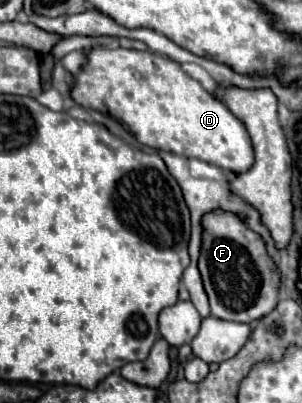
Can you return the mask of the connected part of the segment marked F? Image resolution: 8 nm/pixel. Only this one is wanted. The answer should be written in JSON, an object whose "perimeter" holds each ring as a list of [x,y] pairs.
{"perimeter":[[[222,209],[204,213],[200,225],[202,247],[198,257],[198,269],[210,301],[212,315],[238,323],[250,323],[268,315],[280,301],[278,289],[282,283],[282,275],[278,273],[276,263],[266,251],[264,239],[248,229],[240,215]]]}

